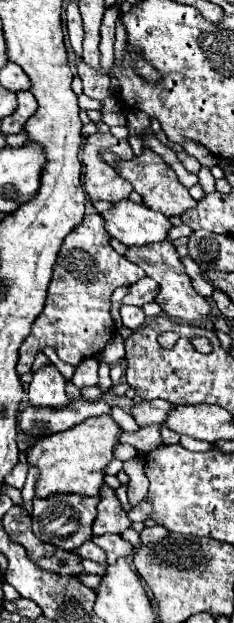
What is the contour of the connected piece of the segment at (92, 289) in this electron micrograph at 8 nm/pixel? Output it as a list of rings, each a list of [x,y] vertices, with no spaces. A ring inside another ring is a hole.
[[[100,214],[84,216],[82,224],[74,228],[58,252],[54,266],[54,276],[48,286],[48,298],[42,314],[32,324],[32,334],[20,346],[18,374],[32,372],[34,356],[46,346],[54,348],[58,358],[70,366],[78,366],[84,358],[96,356],[104,350],[106,342],[112,338],[114,320],[110,316],[110,296],[118,286],[134,284],[144,278],[146,272],[120,256],[110,246],[108,230],[104,228],[104,218]]]

